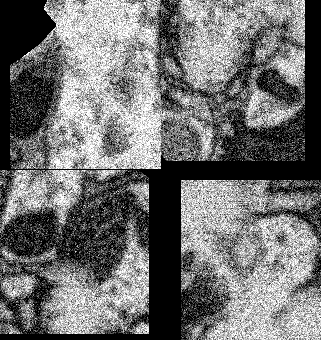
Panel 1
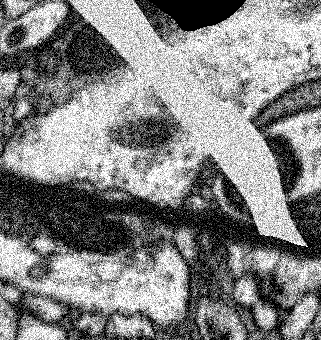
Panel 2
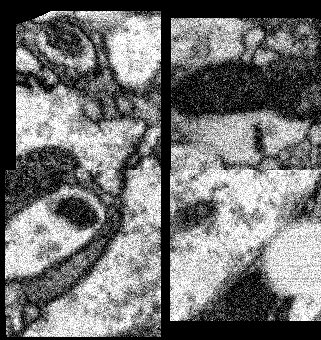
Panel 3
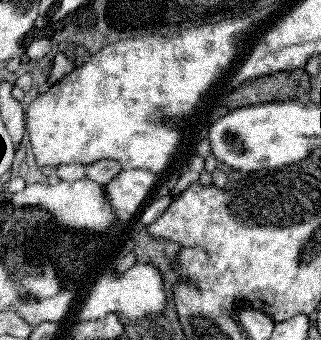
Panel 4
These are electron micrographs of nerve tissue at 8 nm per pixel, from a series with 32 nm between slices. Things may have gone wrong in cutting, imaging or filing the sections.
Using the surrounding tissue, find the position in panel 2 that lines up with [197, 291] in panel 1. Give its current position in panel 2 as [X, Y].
[79, 220]

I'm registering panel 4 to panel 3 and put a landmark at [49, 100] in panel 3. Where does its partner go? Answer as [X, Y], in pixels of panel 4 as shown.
[245, 279]

